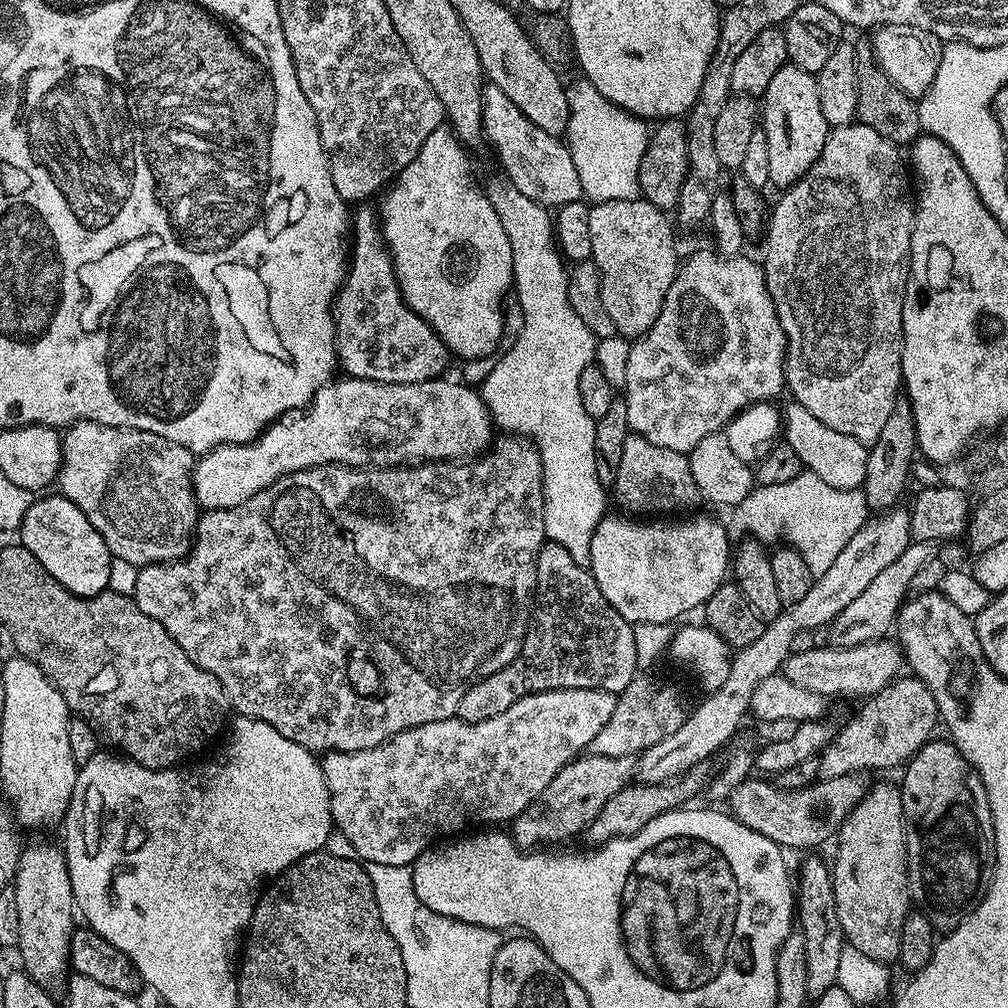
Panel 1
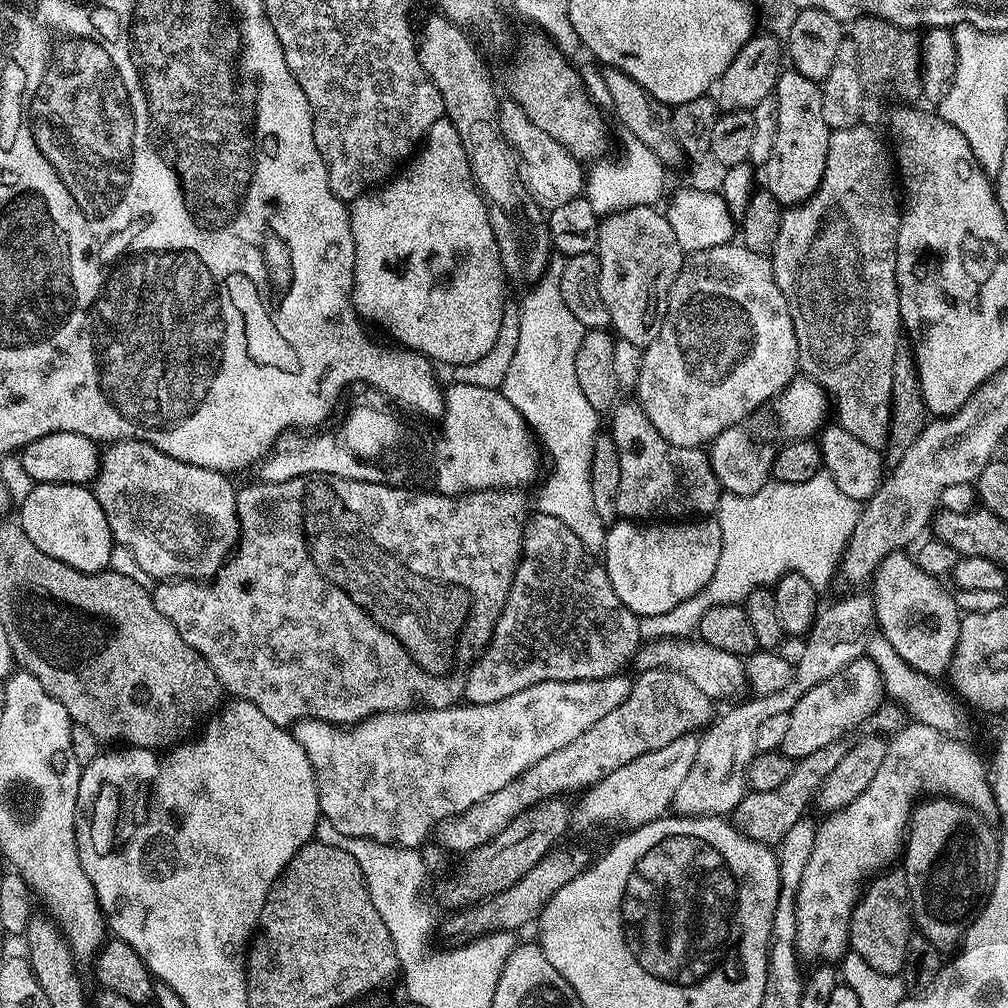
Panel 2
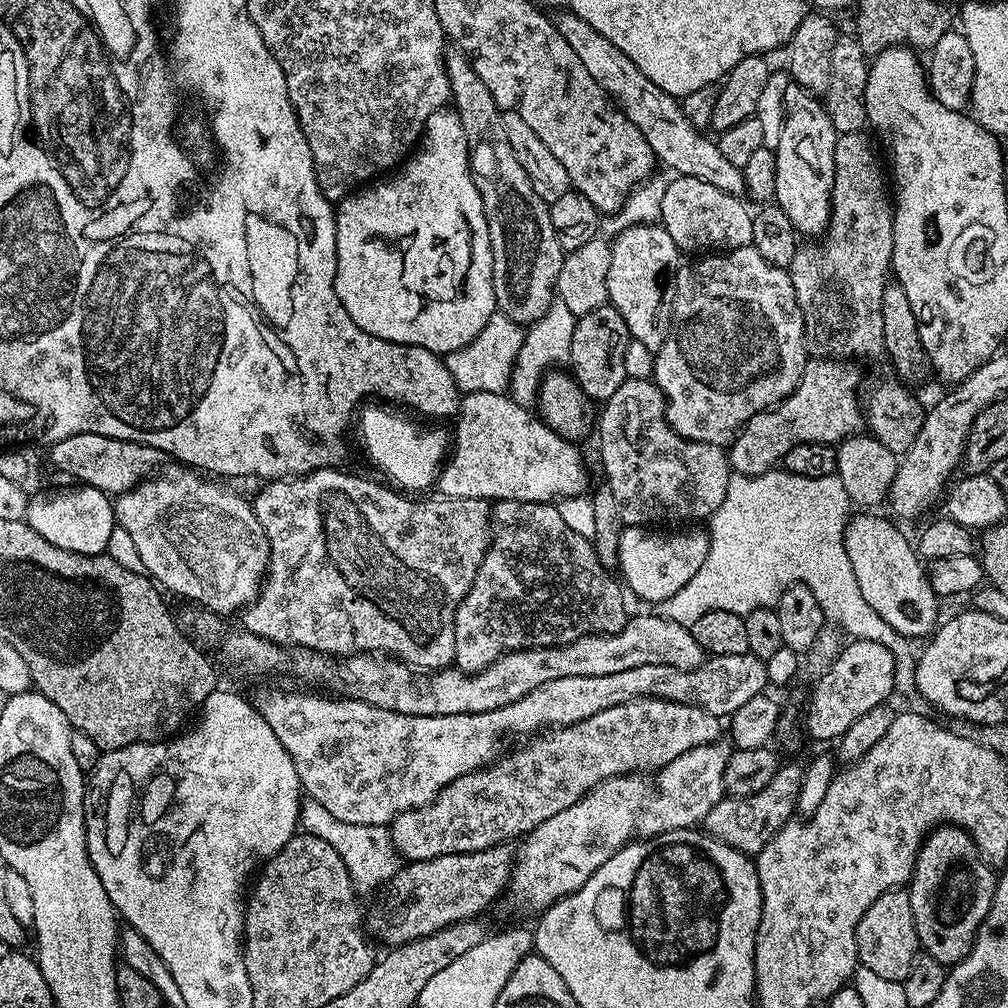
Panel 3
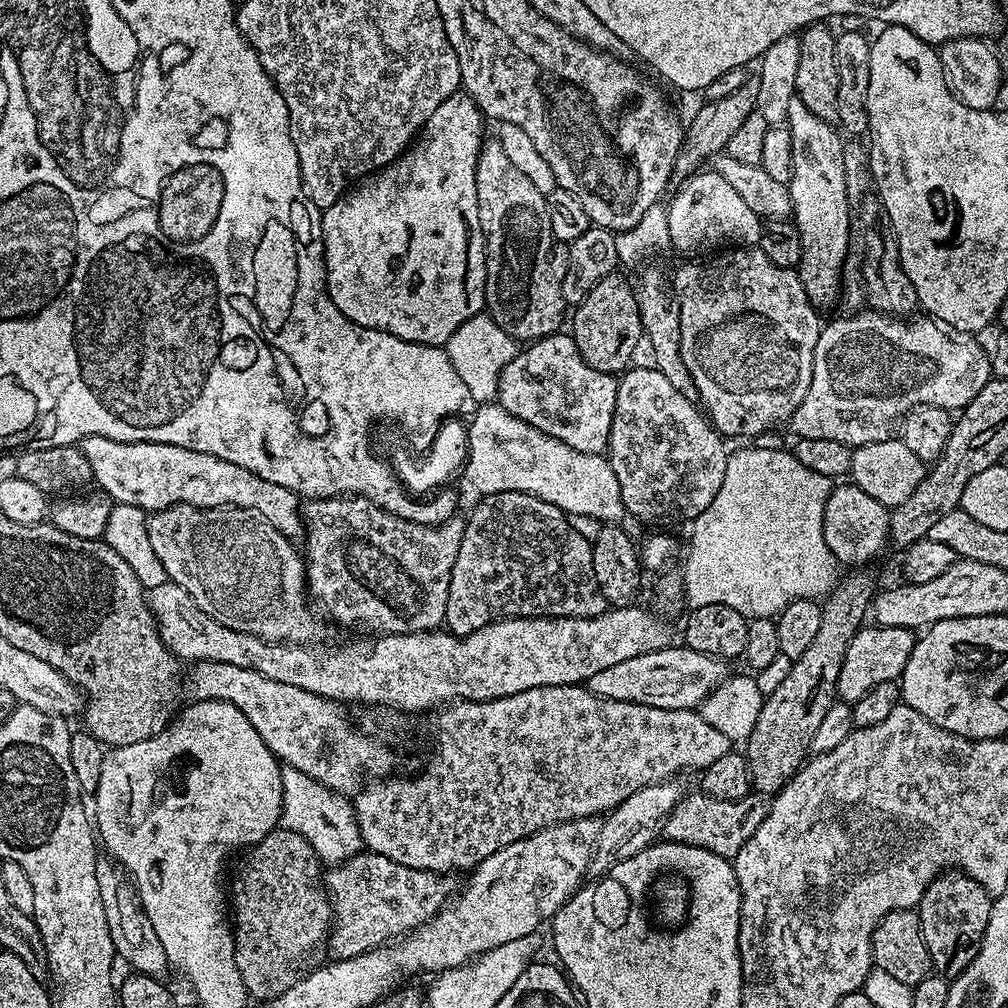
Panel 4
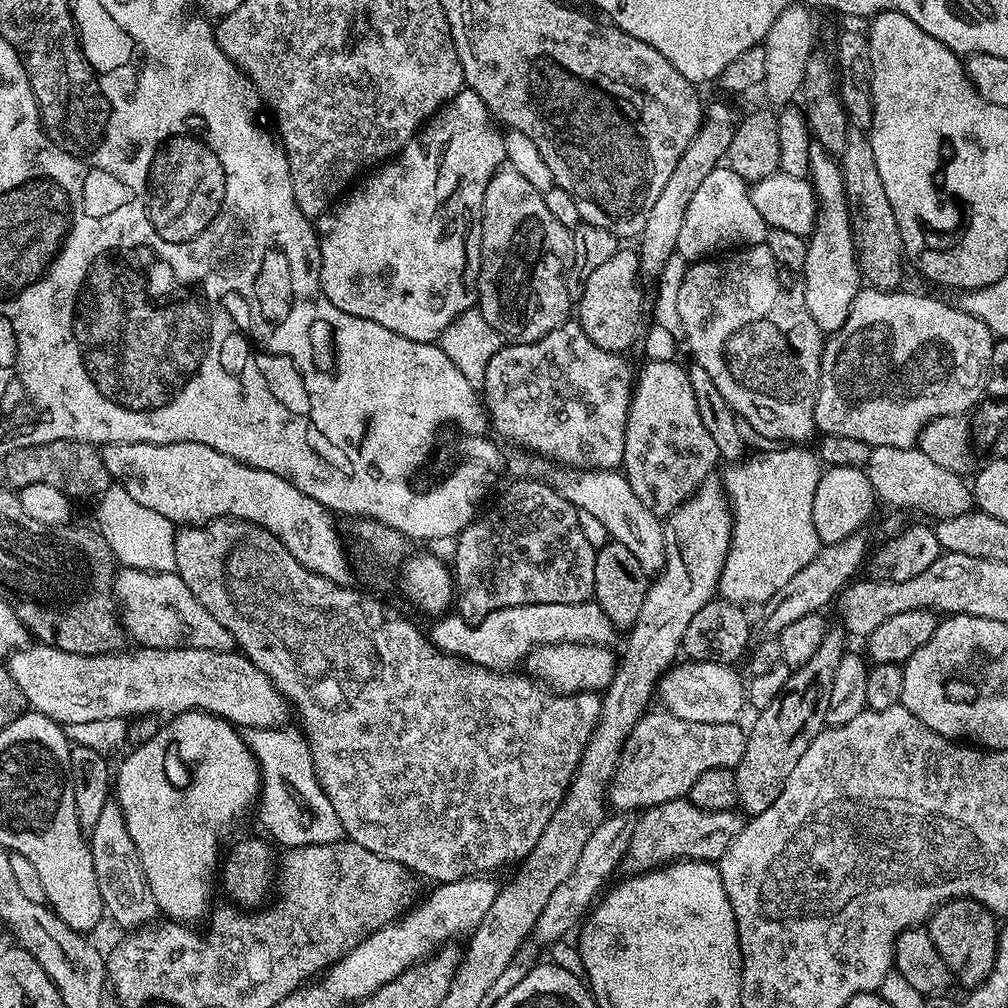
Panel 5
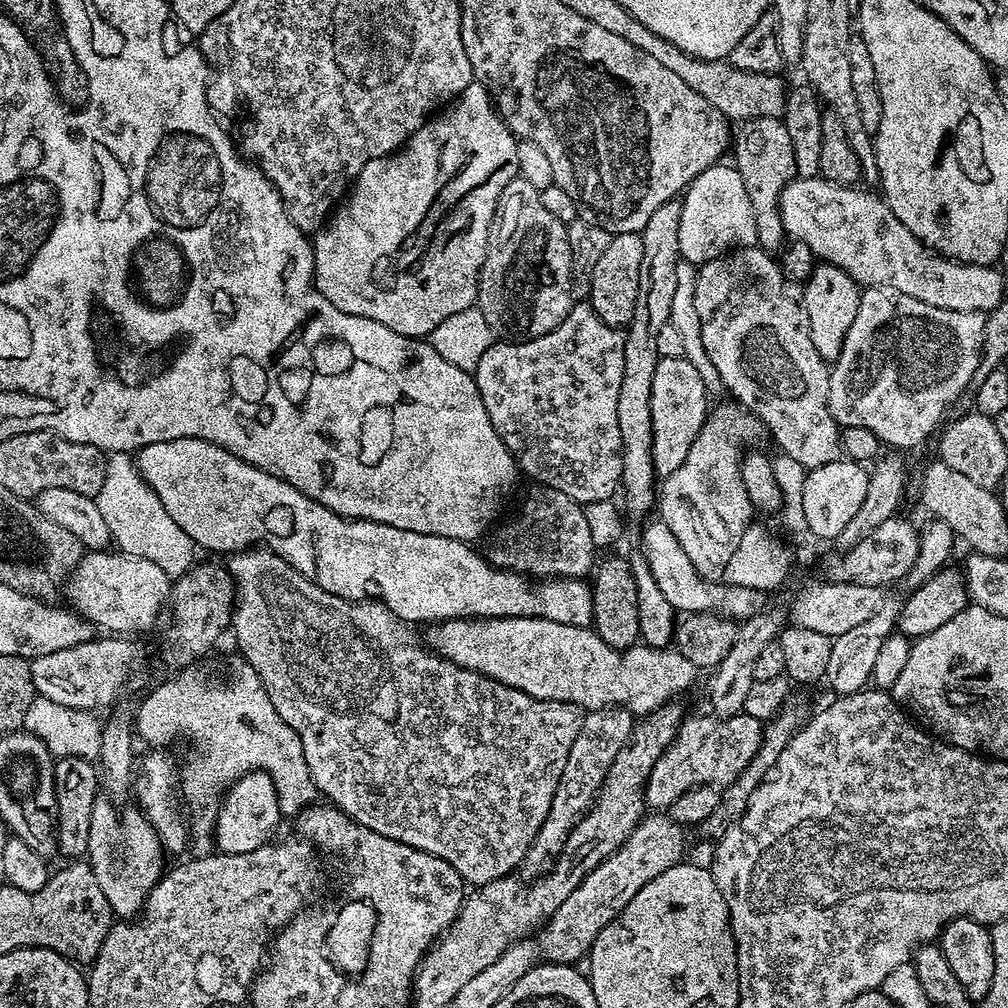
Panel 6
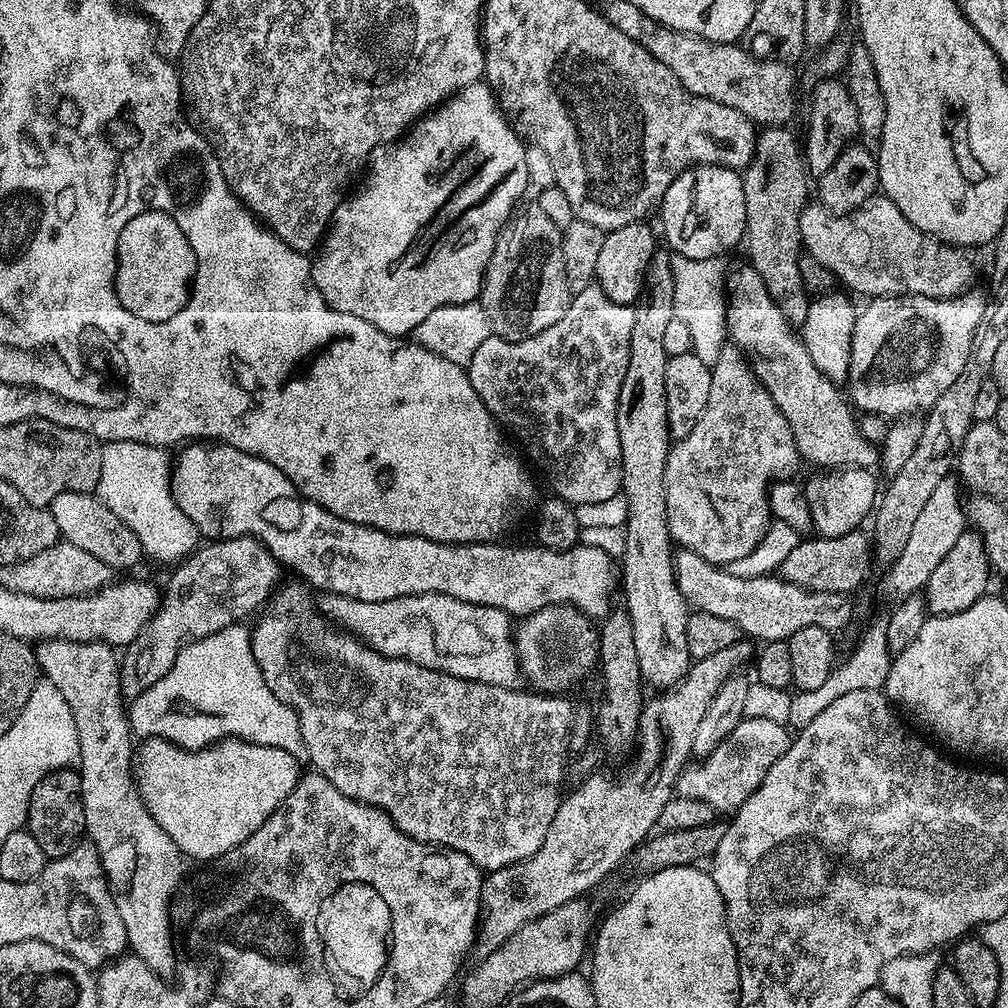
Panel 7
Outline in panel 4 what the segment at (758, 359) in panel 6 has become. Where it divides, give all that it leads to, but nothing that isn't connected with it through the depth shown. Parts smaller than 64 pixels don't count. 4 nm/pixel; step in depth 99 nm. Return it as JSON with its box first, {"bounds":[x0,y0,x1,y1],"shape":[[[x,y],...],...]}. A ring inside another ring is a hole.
{"bounds":[674,246,822,438],"shape":[[[758,246],[734,248],[705,264],[684,264],[674,276],[678,297],[682,360],[694,378],[696,395],[713,428],[725,438],[756,436],[775,424],[791,421],[810,390],[814,346],[822,327],[816,305],[808,301],[799,271],[774,266]]]}

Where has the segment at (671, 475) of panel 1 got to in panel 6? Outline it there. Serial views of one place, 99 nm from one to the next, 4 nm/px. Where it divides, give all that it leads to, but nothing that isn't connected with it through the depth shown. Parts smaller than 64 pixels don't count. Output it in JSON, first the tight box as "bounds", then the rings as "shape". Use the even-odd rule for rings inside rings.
{"bounds":[650,355,710,478],"shape":[[[682,355],[680,357],[660,357],[658,366],[654,369],[654,386],[650,386],[650,418],[652,419],[652,453],[656,475],[665,478],[674,474],[694,440],[702,430],[704,421],[710,411],[710,395],[703,386],[702,377],[691,365],[691,362]]]}

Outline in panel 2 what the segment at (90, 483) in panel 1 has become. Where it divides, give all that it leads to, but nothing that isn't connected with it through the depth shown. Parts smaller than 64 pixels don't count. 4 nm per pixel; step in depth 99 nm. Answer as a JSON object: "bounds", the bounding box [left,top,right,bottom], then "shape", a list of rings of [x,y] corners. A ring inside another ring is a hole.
{"bounds":[94,440,240,582],"shape":[[[118,440],[107,445],[100,458],[100,470],[94,479],[94,491],[110,522],[113,541],[134,554],[134,562],[156,582],[173,578],[207,581],[218,571],[216,556],[225,557],[240,538],[240,519],[236,517],[237,489],[227,475],[202,466],[170,458],[153,444],[141,440]]]}

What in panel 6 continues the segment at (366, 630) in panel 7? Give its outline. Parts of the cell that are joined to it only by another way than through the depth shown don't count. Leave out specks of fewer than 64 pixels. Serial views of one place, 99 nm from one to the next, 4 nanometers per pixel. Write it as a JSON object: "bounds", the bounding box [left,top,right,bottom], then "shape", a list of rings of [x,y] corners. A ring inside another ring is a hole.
{"bounds":[422,616,698,718],"shape":[[[489,616],[487,618],[463,618],[460,620],[442,620],[432,622],[427,625],[428,633],[422,636],[423,643],[439,656],[445,656],[450,662],[454,662],[458,666],[462,666],[471,672],[481,672],[483,676],[490,677],[491,680],[502,682],[506,686],[510,686],[514,690],[522,690],[526,694],[530,694],[539,700],[557,700],[558,702],[570,702],[585,710],[594,708],[615,708],[617,706],[628,709],[629,712],[637,717],[643,718],[648,713],[658,710],[664,704],[673,703],[674,698],[680,698],[684,691],[695,682],[698,676],[698,670],[687,658],[682,658],[682,654],[677,652],[675,647],[667,648],[650,648],[643,642],[637,642],[632,648],[619,649],[606,646],[606,642],[602,642],[602,638],[598,638],[598,634],[591,627],[579,628],[578,626],[566,626],[562,622],[550,622],[546,618],[538,618],[537,616]]]}

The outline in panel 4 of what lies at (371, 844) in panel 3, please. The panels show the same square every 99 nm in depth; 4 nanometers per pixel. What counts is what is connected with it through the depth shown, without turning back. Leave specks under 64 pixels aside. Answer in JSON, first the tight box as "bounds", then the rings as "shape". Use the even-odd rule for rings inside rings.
{"bounds":[280,766,364,866],"shape":[[[289,766],[281,767],[284,805],[280,811],[280,824],[294,834],[302,834],[310,846],[314,846],[316,856],[328,866],[349,860],[364,848],[364,839],[358,830],[358,822],[353,805],[337,792],[332,792],[325,784],[319,784],[310,774]]]}

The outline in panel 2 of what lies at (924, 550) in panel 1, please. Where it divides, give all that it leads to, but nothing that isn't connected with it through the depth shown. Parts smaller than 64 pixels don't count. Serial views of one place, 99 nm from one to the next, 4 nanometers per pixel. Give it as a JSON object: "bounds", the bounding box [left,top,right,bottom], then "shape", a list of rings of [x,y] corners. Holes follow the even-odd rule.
{"bounds":[752,592,876,717],"shape":[[[866,592],[852,594],[825,609],[824,607],[819,609],[814,623],[805,635],[805,653],[802,654],[801,661],[794,666],[790,682],[782,690],[776,690],[772,694],[755,695],[752,698],[754,703],[764,704],[764,708],[768,708],[768,712],[764,712],[766,717],[792,712],[799,698],[802,698],[806,691],[813,689],[818,682],[833,677],[850,662],[861,659],[867,653],[868,640],[876,624],[875,618],[876,612],[872,597]]]}

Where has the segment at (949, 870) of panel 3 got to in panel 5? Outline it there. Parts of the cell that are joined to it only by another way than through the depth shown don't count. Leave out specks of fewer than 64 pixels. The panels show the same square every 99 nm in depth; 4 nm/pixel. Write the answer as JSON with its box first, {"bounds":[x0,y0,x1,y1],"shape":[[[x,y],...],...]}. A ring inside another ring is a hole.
{"bounds":[926,900,998,990],"shape":[[[947,900],[926,921],[930,942],[942,954],[942,962],[950,970],[953,981],[964,990],[977,988],[992,973],[996,961],[998,920],[977,900]]]}

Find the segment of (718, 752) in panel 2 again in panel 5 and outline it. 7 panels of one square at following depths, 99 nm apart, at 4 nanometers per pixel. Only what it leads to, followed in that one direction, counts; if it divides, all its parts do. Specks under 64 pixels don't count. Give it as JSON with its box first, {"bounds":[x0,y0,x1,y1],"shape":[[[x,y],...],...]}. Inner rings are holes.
{"bounds":[534,815,633,944],"shape":[[[605,815],[598,830],[594,830],[590,838],[586,838],[586,846],[582,846],[582,858],[578,858],[578,866],[574,866],[570,878],[566,878],[566,882],[562,882],[562,886],[558,886],[554,894],[550,894],[550,902],[546,902],[536,923],[534,940],[540,944],[552,944],[555,940],[562,939],[572,927],[575,929],[585,919],[586,913],[609,883],[607,880],[611,878],[612,871],[623,865],[624,855],[628,853],[630,846],[633,825],[633,821],[627,815]]]}

